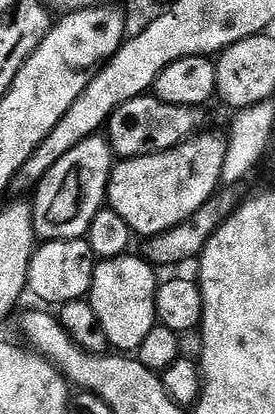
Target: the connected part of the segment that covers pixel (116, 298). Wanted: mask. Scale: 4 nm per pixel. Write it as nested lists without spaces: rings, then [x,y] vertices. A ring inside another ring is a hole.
[[[123,255],[99,260],[94,267],[92,287],[88,294],[90,305],[100,318],[104,335],[108,335],[110,349],[114,351],[137,351],[140,343],[152,327],[158,324],[156,295],[160,277],[157,277],[155,266],[141,256]]]

